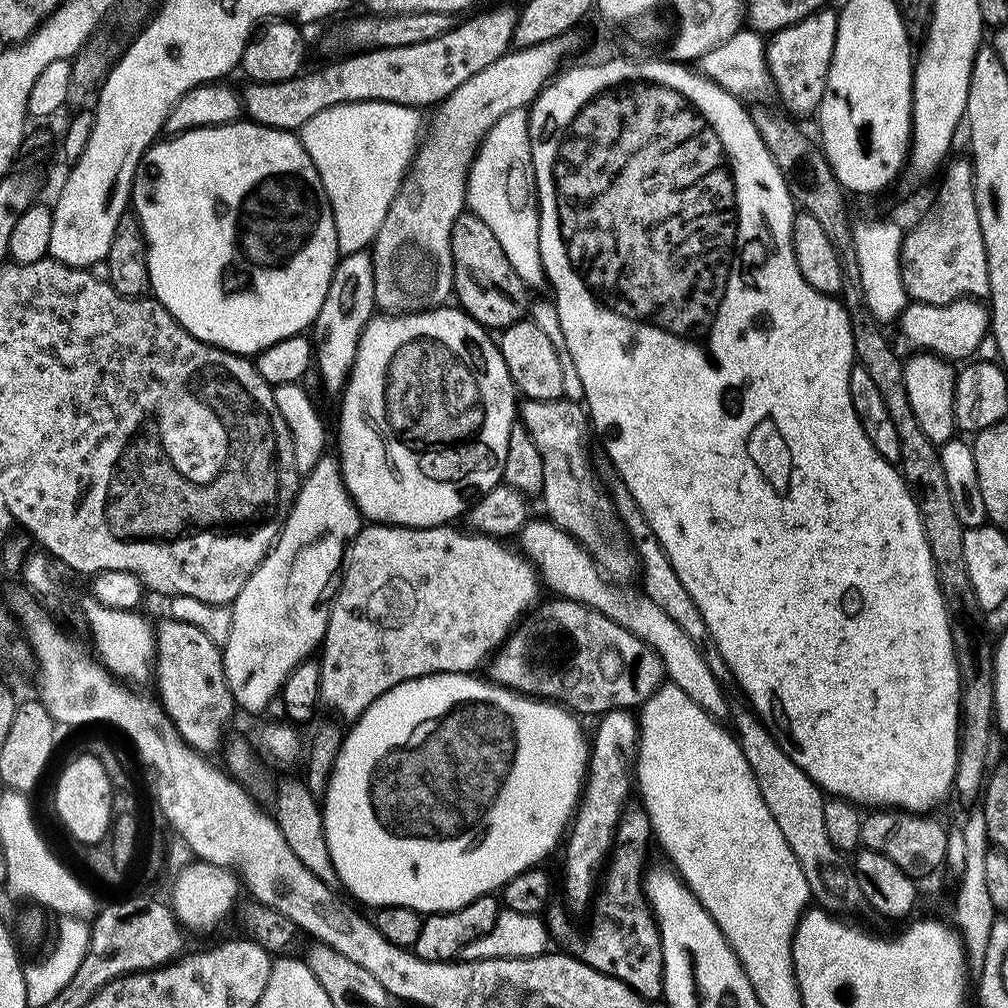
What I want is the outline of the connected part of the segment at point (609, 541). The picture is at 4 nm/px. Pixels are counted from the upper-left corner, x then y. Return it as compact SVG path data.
M561 398L542 402L524 400L518 408L519 423L530 430L530 438L542 454L542 490L547 519L566 530L592 555L605 576L616 582L628 582L638 572L638 557L630 543L628 531L616 512L609 489L596 484L592 456L588 453L590 421L585 405L579 399Z

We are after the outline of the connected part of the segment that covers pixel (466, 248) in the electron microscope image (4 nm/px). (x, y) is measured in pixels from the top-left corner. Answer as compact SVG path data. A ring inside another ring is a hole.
M471 210L461 212L454 222L454 230L450 230L450 254L454 262L454 300L467 316L477 320L483 328L503 330L529 315L528 285L522 282L522 278L518 278L518 274L514 274L514 266L510 266L510 258L506 258L506 250L502 250L494 230L490 230L490 226L486 226L486 222L482 222L482 218L478 218Z

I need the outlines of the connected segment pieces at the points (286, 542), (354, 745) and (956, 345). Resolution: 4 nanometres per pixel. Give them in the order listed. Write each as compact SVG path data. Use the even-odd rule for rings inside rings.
M325 454L309 468L312 469L301 479L296 497L292 499L292 508L268 557L256 567L254 574L250 574L246 586L242 586L238 598L230 605L230 638L223 644L222 651L226 682L240 710L245 708L248 712L260 712L271 700L275 701L294 666L309 659L323 645L328 625L330 593L337 583L344 552L362 527L360 512L344 485L339 459L335 455Z
M439 672L436 676L402 682L379 696L349 727L352 729L343 733L322 797L326 846L330 848L330 858L343 891L357 896L364 904L372 904L373 909L406 906L421 914L453 912L479 896L503 889L504 884L522 874L522 870L544 862L540 860L546 859L555 850L556 843L558 848L573 819L582 799L590 755L589 741L586 736L584 740L584 732L580 729L581 721L559 703L513 692L511 688L493 684L491 679L479 680L478 677L462 672Z
M976 298L955 300L942 306L912 302L900 313L899 324L900 332L912 350L931 352L934 356L943 356L949 362L964 362L977 355L979 343L984 336L989 335L990 308L987 303Z

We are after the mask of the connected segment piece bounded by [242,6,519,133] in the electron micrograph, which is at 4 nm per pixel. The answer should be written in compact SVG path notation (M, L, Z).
M498 6L494 10L490 10L484 14L480 14L468 21L468 18L463 19L457 28L452 31L448 31L434 39L420 43L412 43L412 45L404 45L402 47L384 47L384 48L368 48L367 50L357 51L355 54L348 54L352 56L344 56L341 60L336 60L333 64L328 64L324 68L324 72L308 72L305 71L299 76L295 76L292 80L286 82L274 82L273 84L257 84L255 82L245 83L243 92L242 88L242 108L246 113L249 121L261 124L267 128L280 128L283 132L295 133L297 130L303 128L306 122L310 122L310 118L314 118L314 114L322 114L322 110L326 110L330 106L342 106L343 104L353 104L354 102L370 102L371 100L388 101L391 104L406 105L409 108L419 109L422 106L436 106L439 105L446 97L454 92L463 84L478 73L480 70L484 70L486 66L490 66L492 62L496 62L498 58L504 56L504 53L509 51L511 44L513 43L513 30L516 28L517 18L519 13L517 9L510 6Z

